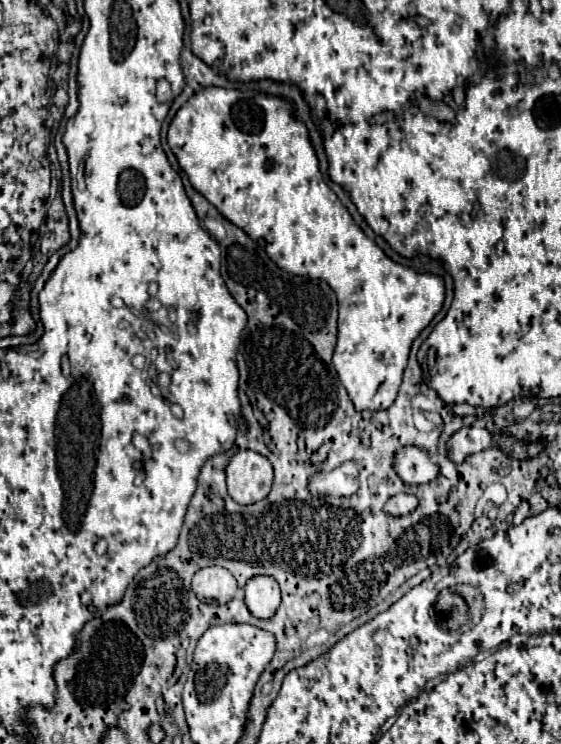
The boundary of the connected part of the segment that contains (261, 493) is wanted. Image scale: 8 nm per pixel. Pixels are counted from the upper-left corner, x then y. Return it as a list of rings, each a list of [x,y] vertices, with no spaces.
[[[238,451],[226,467],[228,495],[238,505],[252,505],[268,497],[272,487],[270,461],[254,451]]]

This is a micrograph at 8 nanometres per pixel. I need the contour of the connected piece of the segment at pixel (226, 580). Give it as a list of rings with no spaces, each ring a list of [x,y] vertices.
[[[222,567],[200,569],[192,579],[192,591],[200,601],[212,601],[212,603],[232,601],[240,593],[232,573]]]

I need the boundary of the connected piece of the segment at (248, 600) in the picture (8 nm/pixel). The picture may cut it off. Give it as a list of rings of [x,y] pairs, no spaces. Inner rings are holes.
[[[266,575],[250,579],[244,587],[244,603],[250,609],[250,613],[258,619],[274,617],[276,609],[280,607],[278,583]]]

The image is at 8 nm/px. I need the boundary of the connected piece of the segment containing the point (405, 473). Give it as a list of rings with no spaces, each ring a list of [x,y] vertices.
[[[418,447],[400,449],[396,453],[394,469],[404,479],[404,483],[412,483],[412,485],[428,483],[438,475],[436,463],[430,459],[430,455],[424,449]]]

